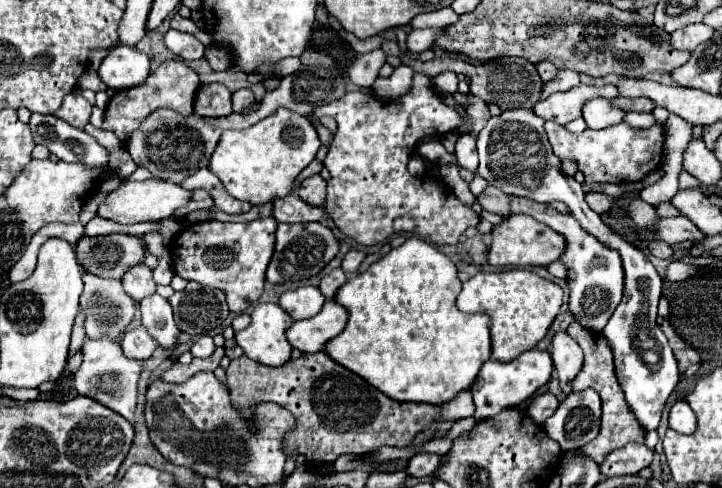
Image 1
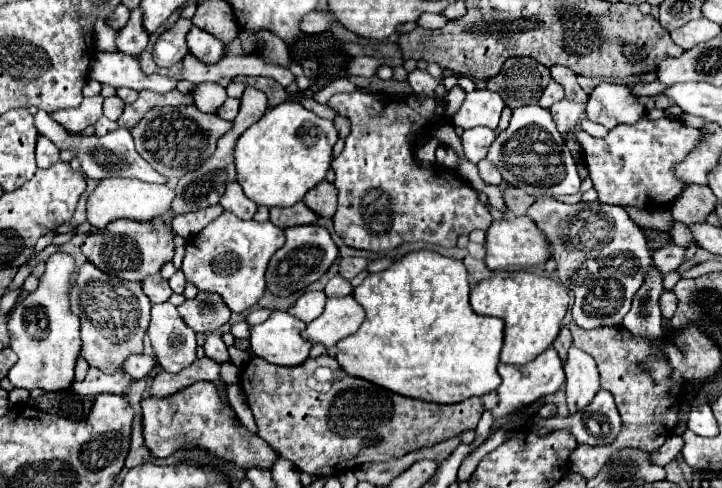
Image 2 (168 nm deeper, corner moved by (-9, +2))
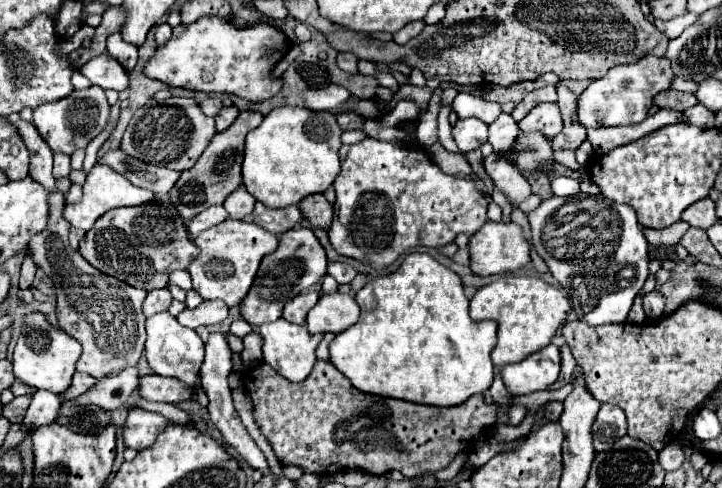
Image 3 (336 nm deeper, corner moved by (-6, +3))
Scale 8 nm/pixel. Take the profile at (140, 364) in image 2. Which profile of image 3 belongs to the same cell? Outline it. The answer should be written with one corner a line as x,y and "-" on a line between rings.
129,367
129,369
121,371
119,375
103,377
93,389
79,395
73,403
81,405
81,407
99,405
99,407
103,407
107,411
119,409
129,399
129,395
135,391
137,381
139,381
137,369

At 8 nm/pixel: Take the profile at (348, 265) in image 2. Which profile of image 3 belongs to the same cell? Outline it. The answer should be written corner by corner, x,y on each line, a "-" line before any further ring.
329,263
327,273
333,275
337,283
351,283
353,277
357,275
357,271
351,265
347,265
347,263

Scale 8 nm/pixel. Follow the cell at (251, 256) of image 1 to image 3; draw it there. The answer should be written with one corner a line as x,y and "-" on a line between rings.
227,219
199,233
195,237
195,245
201,249
201,255
187,269
193,279
193,289
203,299
221,299
229,307
239,305
253,283
261,259
273,253
277,249
277,243
279,241
275,235
267,233
255,223
245,223
239,219

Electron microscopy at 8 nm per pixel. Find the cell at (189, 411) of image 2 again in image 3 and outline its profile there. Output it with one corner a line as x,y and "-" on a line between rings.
129,409
127,421
125,421
125,429
123,429
123,441
127,447
139,451
139,449
147,449
147,445
153,445
161,427
165,427
169,421
159,415
159,413
151,413
145,409

